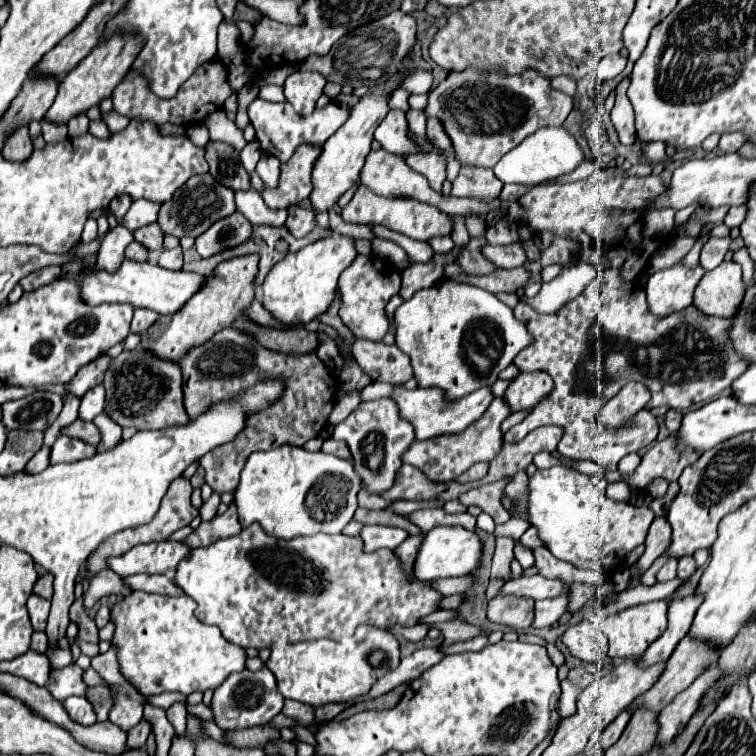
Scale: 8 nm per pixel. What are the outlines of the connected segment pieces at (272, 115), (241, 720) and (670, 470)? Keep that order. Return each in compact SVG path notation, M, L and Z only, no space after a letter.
M256 98L250 106L248 106L248 116L250 122L256 128L256 138L262 144L262 150L266 154L272 154L276 158L280 158L280 162L286 162L294 150L302 144L312 144L312 146L322 146L350 116L350 110L330 102L324 108L316 108L312 114L308 116L300 116L298 112L294 112L290 102L282 102L282 104L274 104L274 102L266 102L262 98Z
M266 666L258 672L252 672L252 670L234 672L224 680L224 684L220 684L220 688L214 690L214 698L212 698L216 724L224 730L264 726L282 710L282 706L284 706L284 696L280 696L276 688L276 676Z
M666 438L662 442L656 442L644 456L640 466L636 468L634 474L630 476L620 476L620 472L606 472L606 480L608 482L616 482L616 480L624 480L626 484L634 486L634 488L644 488L650 484L650 480L654 480L656 476L662 476L666 480L678 480L682 468L686 468L688 464L692 464L700 454L696 452L676 452L672 438Z

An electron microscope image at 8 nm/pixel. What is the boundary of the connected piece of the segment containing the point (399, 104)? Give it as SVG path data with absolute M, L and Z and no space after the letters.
M396 88L396 90L392 90L390 96L388 96L388 104L390 104L392 108L400 108L400 110L406 112L406 110L410 108L410 106L408 106L408 96L410 96L408 90Z

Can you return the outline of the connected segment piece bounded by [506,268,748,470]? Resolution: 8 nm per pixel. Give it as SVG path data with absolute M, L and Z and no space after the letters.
M616 268L600 272L578 298L554 314L540 314L526 302L518 302L514 316L526 324L534 340L514 358L514 364L524 372L546 370L554 380L554 390L520 424L506 432L506 442L518 442L538 426L558 424L564 428L558 444L564 458L592 460L606 470L616 470L626 454L638 452L652 442L646 440L646 434L642 436L644 420L640 428L636 420L626 428L604 428L596 422L600 408L624 384L632 380L646 384L652 394L646 412L656 406L688 410L692 404L706 402L730 388L748 368L726 336L730 320L708 316L696 306L656 318L648 312L644 290L634 282L624 282Z

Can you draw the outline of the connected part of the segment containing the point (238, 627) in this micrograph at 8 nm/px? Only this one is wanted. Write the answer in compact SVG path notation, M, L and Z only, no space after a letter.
M260 524L244 528L238 536L218 540L204 548L194 548L192 556L176 568L176 584L198 604L196 618L204 624L218 626L222 636L242 648L270 648L272 644L294 644L302 640L352 638L362 624L390 630L392 626L416 626L424 616L436 612L442 602L442 594L432 588L430 582L422 582L412 574L406 574L400 558L388 550L364 552L360 536L298 536L292 540L278 540L268 536Z

